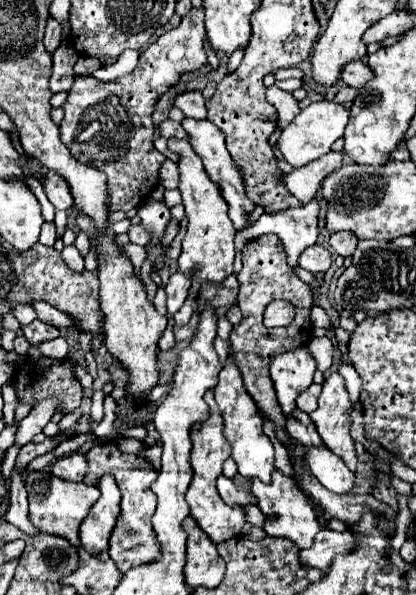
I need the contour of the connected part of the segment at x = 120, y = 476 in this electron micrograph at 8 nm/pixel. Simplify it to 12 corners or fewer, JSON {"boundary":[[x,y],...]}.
{"boundary":[[114,438],[86,452],[86,480],[116,478],[120,514],[108,553],[118,570],[156,560],[158,472]]}

